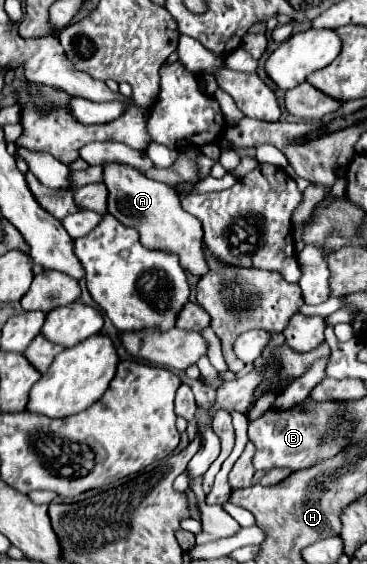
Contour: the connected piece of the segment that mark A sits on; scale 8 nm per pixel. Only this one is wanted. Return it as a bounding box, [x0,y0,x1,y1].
[104,162,208,276]

